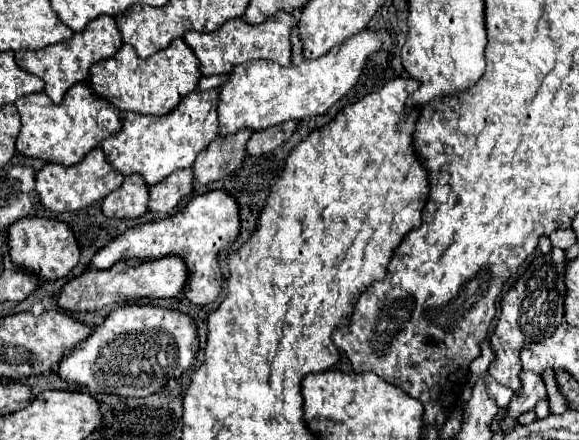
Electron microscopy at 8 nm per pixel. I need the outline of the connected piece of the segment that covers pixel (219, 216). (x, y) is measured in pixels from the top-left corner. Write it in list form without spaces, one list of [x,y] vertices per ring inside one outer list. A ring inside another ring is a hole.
[[[210,190],[194,196],[184,210],[168,218],[140,224],[116,236],[112,242],[108,242],[104,248],[96,252],[90,266],[98,270],[106,270],[112,268],[118,260],[126,260],[126,258],[148,260],[148,258],[168,256],[168,254],[182,256],[190,272],[186,298],[192,304],[204,306],[214,302],[222,292],[222,270],[216,260],[224,248],[232,246],[238,240],[240,228],[242,228],[242,218],[240,218],[240,204],[236,202],[236,198],[226,190]]]

